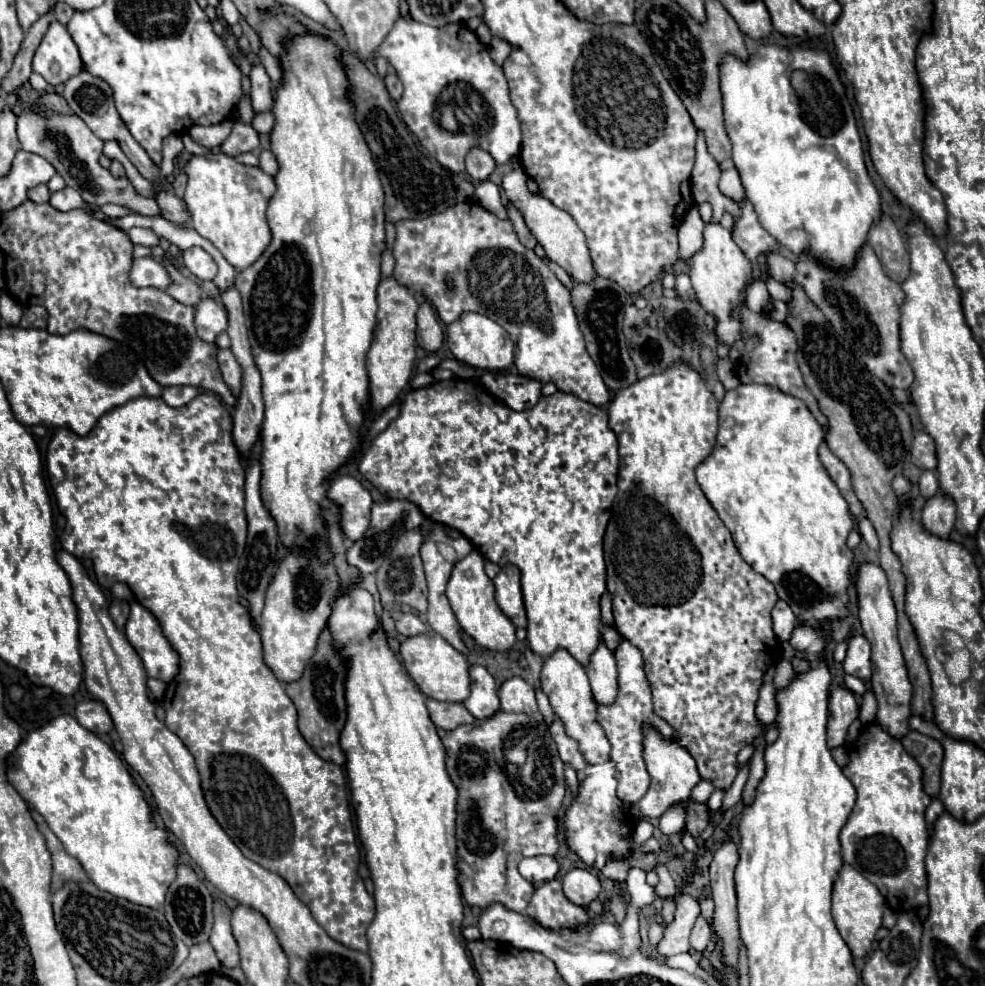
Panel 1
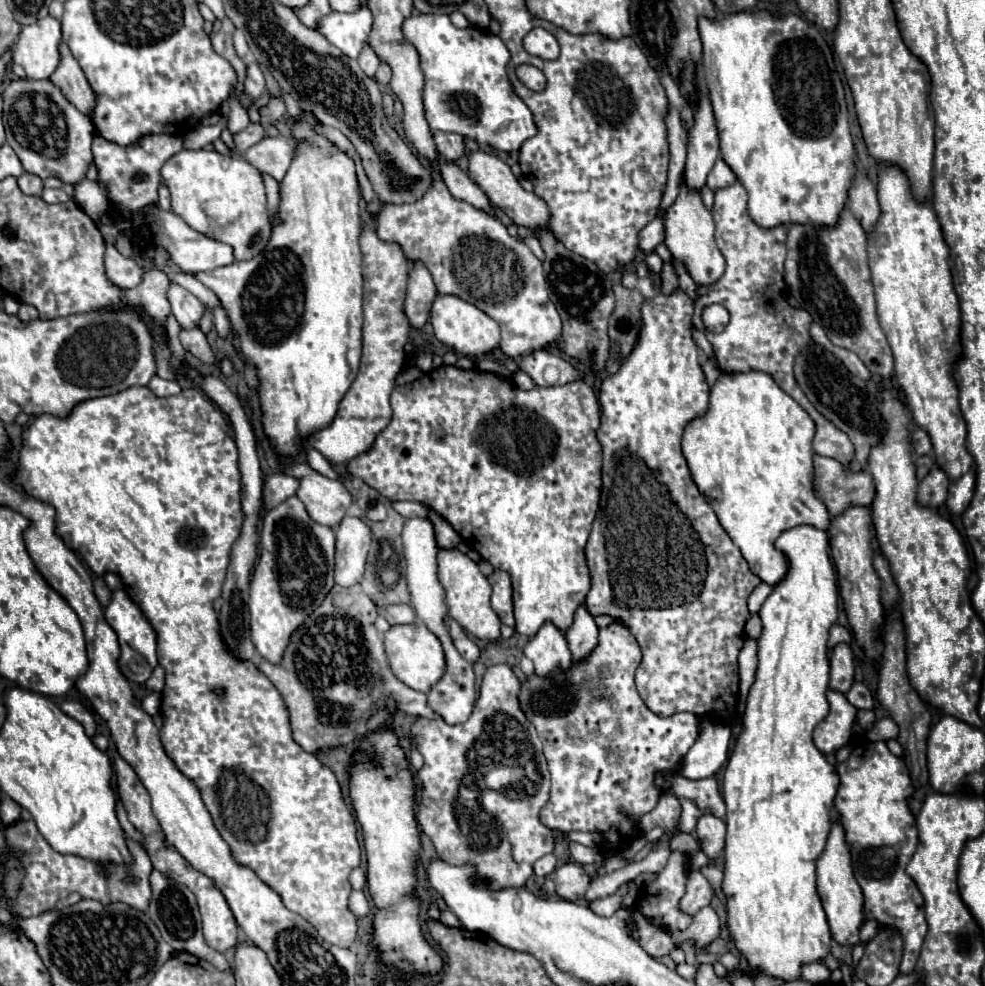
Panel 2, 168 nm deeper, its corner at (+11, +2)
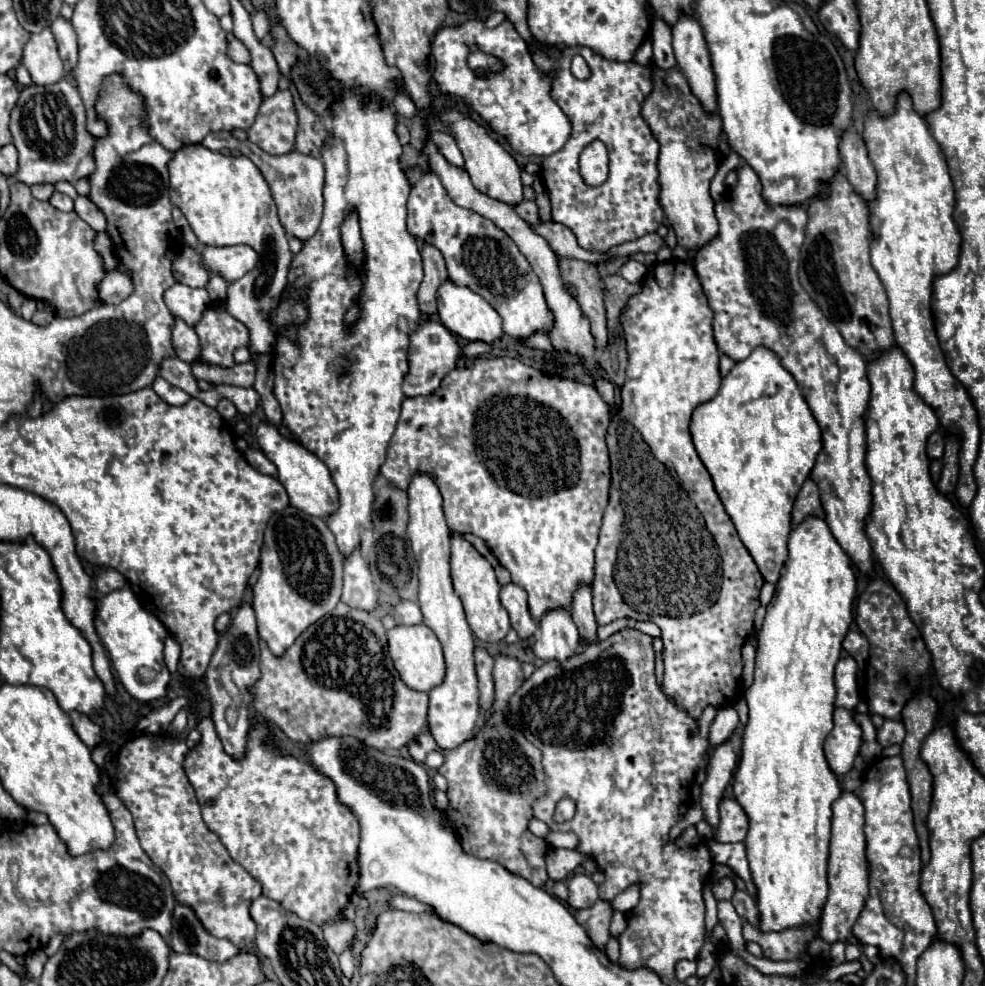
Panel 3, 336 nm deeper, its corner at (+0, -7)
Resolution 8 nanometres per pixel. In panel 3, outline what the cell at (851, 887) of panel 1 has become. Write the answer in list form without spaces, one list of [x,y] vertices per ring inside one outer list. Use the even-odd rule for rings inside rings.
[[[843,792],[833,802],[833,828],[831,828],[831,850],[829,850],[829,898],[821,918],[821,938],[829,944],[845,942],[851,936],[851,928],[861,916],[867,898],[867,858],[865,858],[865,834],[863,834],[863,804],[851,792]]]

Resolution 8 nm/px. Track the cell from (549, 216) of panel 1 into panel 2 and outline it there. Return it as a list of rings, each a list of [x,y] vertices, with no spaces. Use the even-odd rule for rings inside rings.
[[[482,149],[468,153],[468,173],[476,181],[476,185],[488,195],[492,205],[500,207],[516,225],[524,225],[530,231],[534,227],[540,227],[540,225],[548,227],[548,219],[550,219],[548,205],[540,197],[536,197],[534,193],[526,193],[522,189],[522,185],[518,183],[518,179],[512,175],[508,163],[502,161],[498,155],[482,151]]]

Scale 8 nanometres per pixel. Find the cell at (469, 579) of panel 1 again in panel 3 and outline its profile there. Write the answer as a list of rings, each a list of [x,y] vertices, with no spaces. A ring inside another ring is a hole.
[[[451,538],[451,578],[457,596],[463,602],[467,622],[473,634],[483,642],[499,642],[509,632],[509,614],[499,602],[499,584],[491,564],[463,538]]]

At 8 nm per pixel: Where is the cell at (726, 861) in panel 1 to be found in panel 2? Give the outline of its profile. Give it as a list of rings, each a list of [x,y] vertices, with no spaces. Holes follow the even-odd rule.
[[[702,815],[696,825],[696,835],[704,853],[712,859],[718,859],[724,851],[724,837],[726,837],[726,823],[714,815]]]

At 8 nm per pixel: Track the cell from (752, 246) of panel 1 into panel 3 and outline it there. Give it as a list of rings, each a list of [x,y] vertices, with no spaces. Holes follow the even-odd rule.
[[[739,168],[739,184],[735,190],[727,192],[723,200],[715,204],[715,216],[719,220],[719,236],[701,248],[693,260],[695,272],[707,296],[709,308],[715,312],[713,334],[719,352],[727,354],[733,362],[745,360],[751,350],[765,346],[777,354],[781,364],[793,374],[795,382],[801,388],[805,402],[809,404],[821,432],[823,432],[823,450],[817,456],[811,478],[817,482],[823,494],[825,522],[829,524],[835,540],[857,566],[863,576],[873,574],[873,550],[865,534],[865,526],[871,514],[871,478],[865,468],[865,426],[863,412],[869,400],[869,376],[867,362],[855,348],[849,348],[837,328],[825,320],[823,312],[813,304],[809,294],[801,288],[797,268],[799,268],[799,248],[805,236],[805,208],[803,206],[775,206],[769,208],[761,196],[761,182],[753,168]]]

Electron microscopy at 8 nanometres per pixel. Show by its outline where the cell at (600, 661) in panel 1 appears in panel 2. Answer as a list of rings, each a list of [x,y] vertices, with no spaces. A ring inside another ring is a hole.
[[[584,605],[576,609],[574,623],[566,629],[566,639],[572,651],[572,659],[580,661],[584,659],[598,643],[598,627],[594,623],[594,617],[586,611]]]

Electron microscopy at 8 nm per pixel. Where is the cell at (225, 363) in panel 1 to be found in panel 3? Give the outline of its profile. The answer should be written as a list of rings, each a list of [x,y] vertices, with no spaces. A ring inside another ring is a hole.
[[[177,318],[177,324],[173,326],[173,348],[177,352],[177,358],[181,358],[187,364],[197,362],[201,354],[201,342],[193,328],[189,328],[183,320]]]

